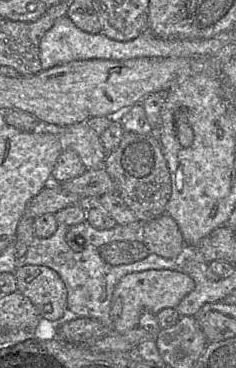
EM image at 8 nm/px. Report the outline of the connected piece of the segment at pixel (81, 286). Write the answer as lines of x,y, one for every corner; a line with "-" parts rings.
58,224
57,230
48,238
33,237
20,265
45,266
54,270
67,290
68,315
91,318
105,327
112,327
110,316
111,299
116,285
124,276
147,270
181,270
181,261
166,259
151,253
143,260
127,265
112,266
100,256
98,248
89,246
81,252
74,252
67,244
65,235
70,226

